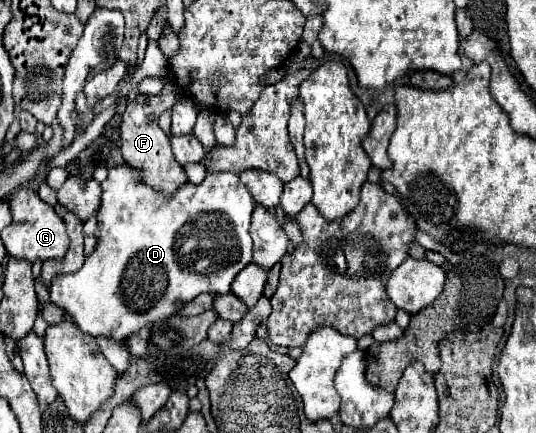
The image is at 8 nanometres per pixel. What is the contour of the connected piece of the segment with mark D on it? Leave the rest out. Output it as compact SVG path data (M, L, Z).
M124 163L110 168L108 178L100 186L102 204L96 214L96 250L76 274L56 276L50 286L50 300L64 308L82 332L124 342L124 338L138 332L142 326L176 314L180 304L202 292L230 292L236 274L252 262L252 238L248 228L256 202L248 188L238 180L238 174L206 174L202 184L184 184L172 198L166 198L160 196L160 192L146 188L146 184L138 180L138 172Z

